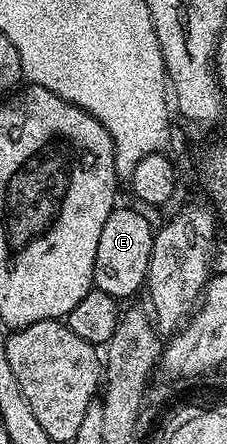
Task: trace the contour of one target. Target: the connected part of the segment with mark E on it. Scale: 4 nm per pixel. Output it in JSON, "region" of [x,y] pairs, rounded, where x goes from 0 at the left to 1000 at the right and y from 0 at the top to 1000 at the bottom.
{"region":[[[511,464],[480,480],[480,498],[445,516],[445,534],[427,543],[427,579],[419,581],[414,653],[480,660],[515,678],[546,678],[573,664],[617,662],[648,635],[648,608],[665,586],[665,563],[683,541],[683,520],[665,502],[612,475],[577,466]]]}

